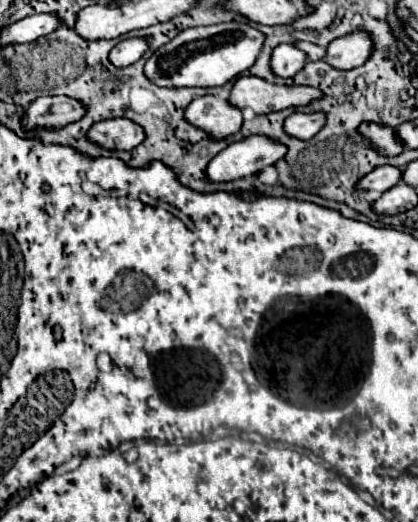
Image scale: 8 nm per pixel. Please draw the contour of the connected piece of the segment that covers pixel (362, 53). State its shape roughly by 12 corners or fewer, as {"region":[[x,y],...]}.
{"region":[[355,30],[327,46],[325,60],[339,70],[363,66],[375,50]]}

